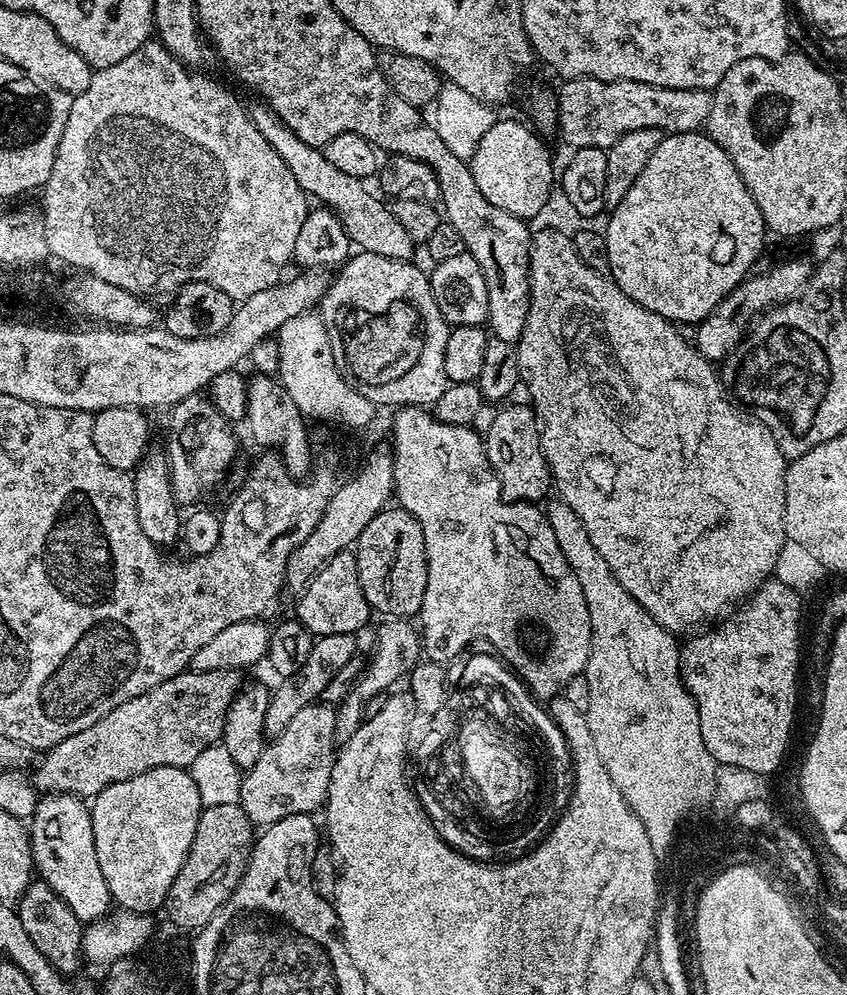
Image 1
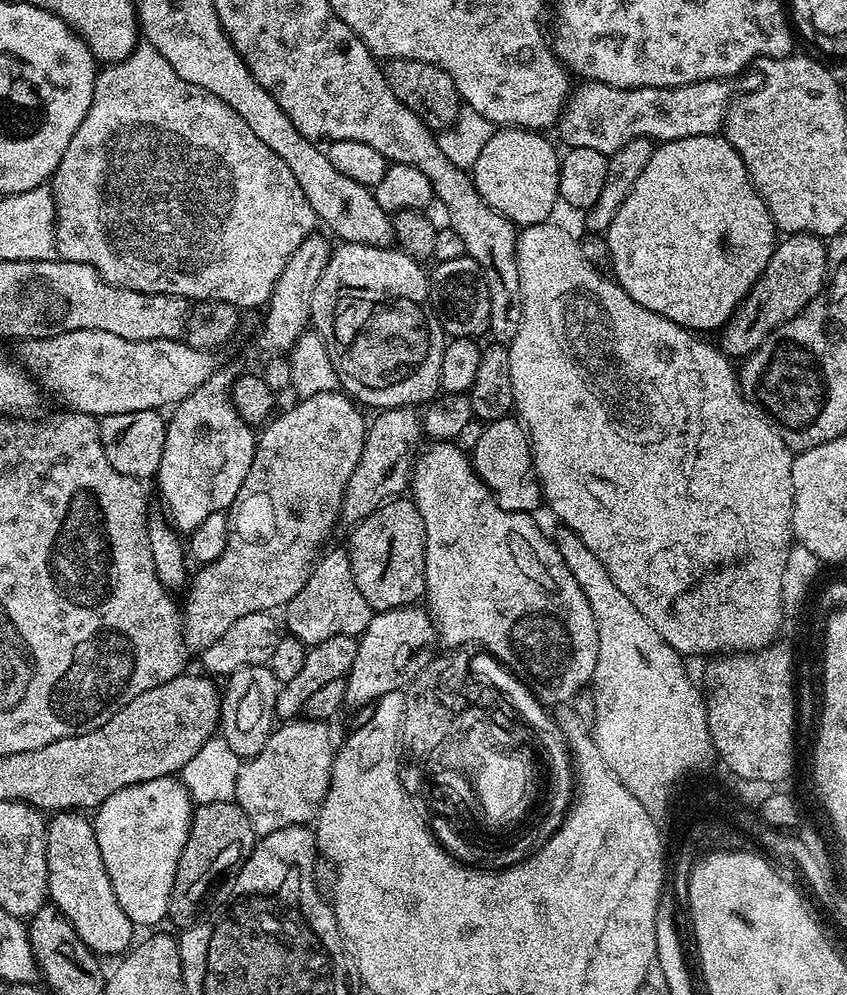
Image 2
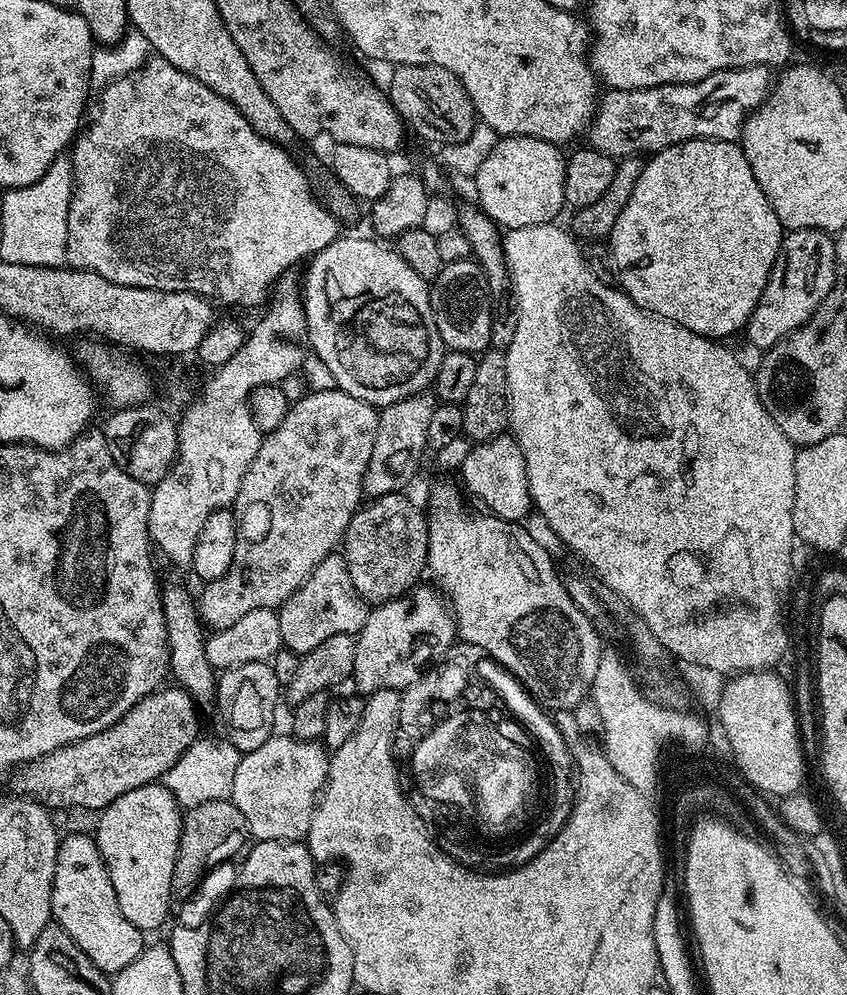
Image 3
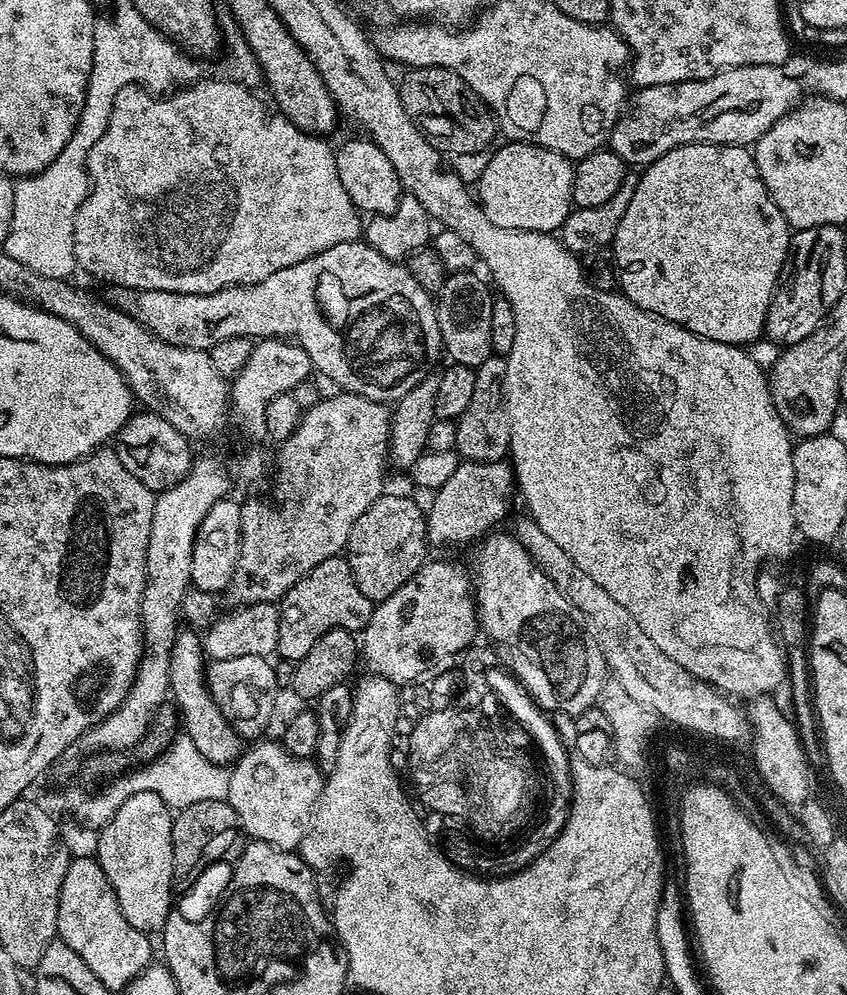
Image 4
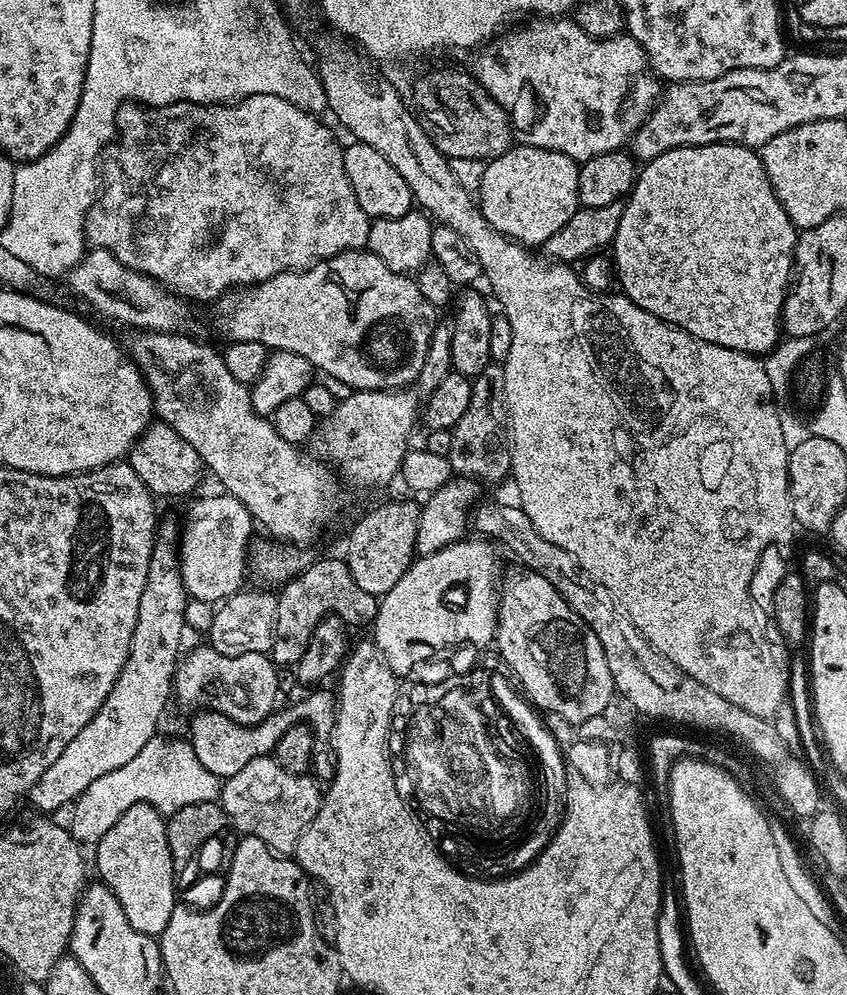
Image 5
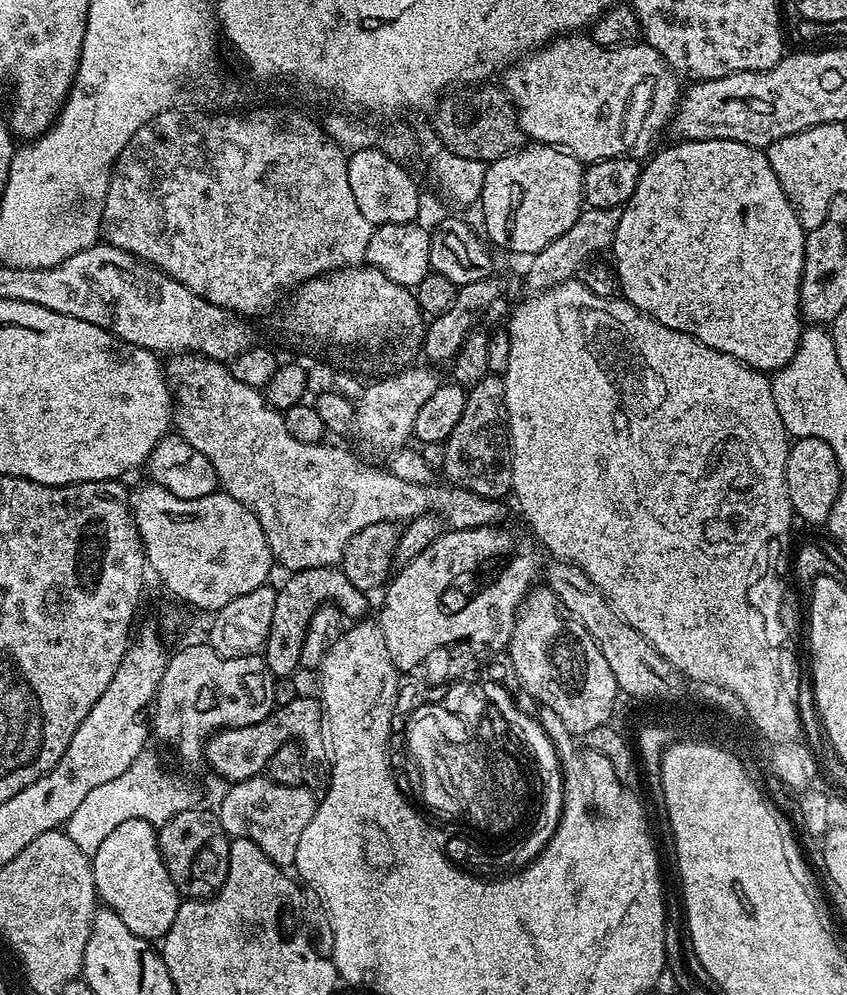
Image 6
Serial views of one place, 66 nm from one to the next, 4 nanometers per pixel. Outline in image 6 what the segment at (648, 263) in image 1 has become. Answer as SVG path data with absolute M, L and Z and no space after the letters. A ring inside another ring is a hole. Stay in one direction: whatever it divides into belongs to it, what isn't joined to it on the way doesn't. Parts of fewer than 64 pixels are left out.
M685 140L675 143L662 149L660 153L657 151L647 161L649 164L645 163L641 167L638 186L621 211L618 230L614 234L610 249L619 291L623 299L635 306L639 312L662 322L662 326L670 326L670 330L690 334L698 342L722 354L730 354L734 359L756 368L759 372L775 373L785 368L790 358L794 358L800 345L800 279L804 273L806 229L801 226L795 206L788 201L788 196L782 190L782 182L778 182L778 174L774 174L767 155L761 149L752 148L749 144L737 140Z

